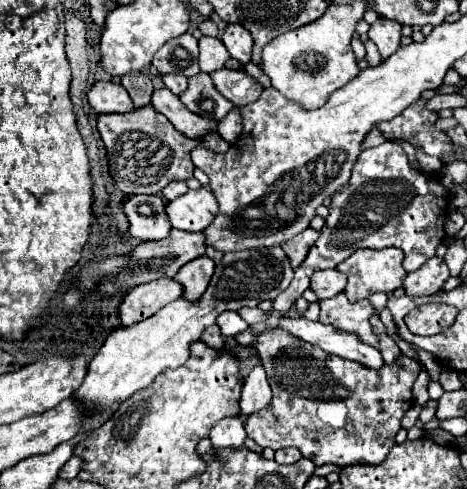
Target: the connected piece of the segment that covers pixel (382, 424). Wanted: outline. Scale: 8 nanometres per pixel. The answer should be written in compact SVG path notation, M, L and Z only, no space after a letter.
M268 330L256 338L256 350L260 362L268 374L268 382L272 388L272 402L268 408L250 414L244 422L248 438L252 438L262 448L286 448L296 446L304 458L312 460L316 466L336 464L340 468L354 464L380 464L388 450L396 444L396 434L402 428L400 422L406 410L412 406L412 384L420 374L422 366L418 360L400 354L392 364L384 364L384 368L366 368L354 360L338 358L314 344L308 344L284 330Z

